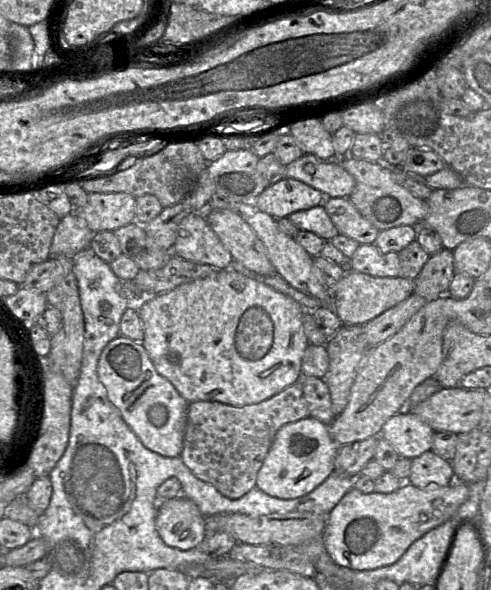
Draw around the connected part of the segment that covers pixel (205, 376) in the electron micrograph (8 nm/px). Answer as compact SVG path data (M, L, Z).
M234 269L215 270L206 278L182 284L170 291L155 296L148 296L137 303L137 311L144 329L144 338L141 343L156 371L171 382L188 403L195 401L217 401L235 407L243 407L271 398L302 378L302 358L310 344L304 333L302 323L303 313L306 310L291 297Z

